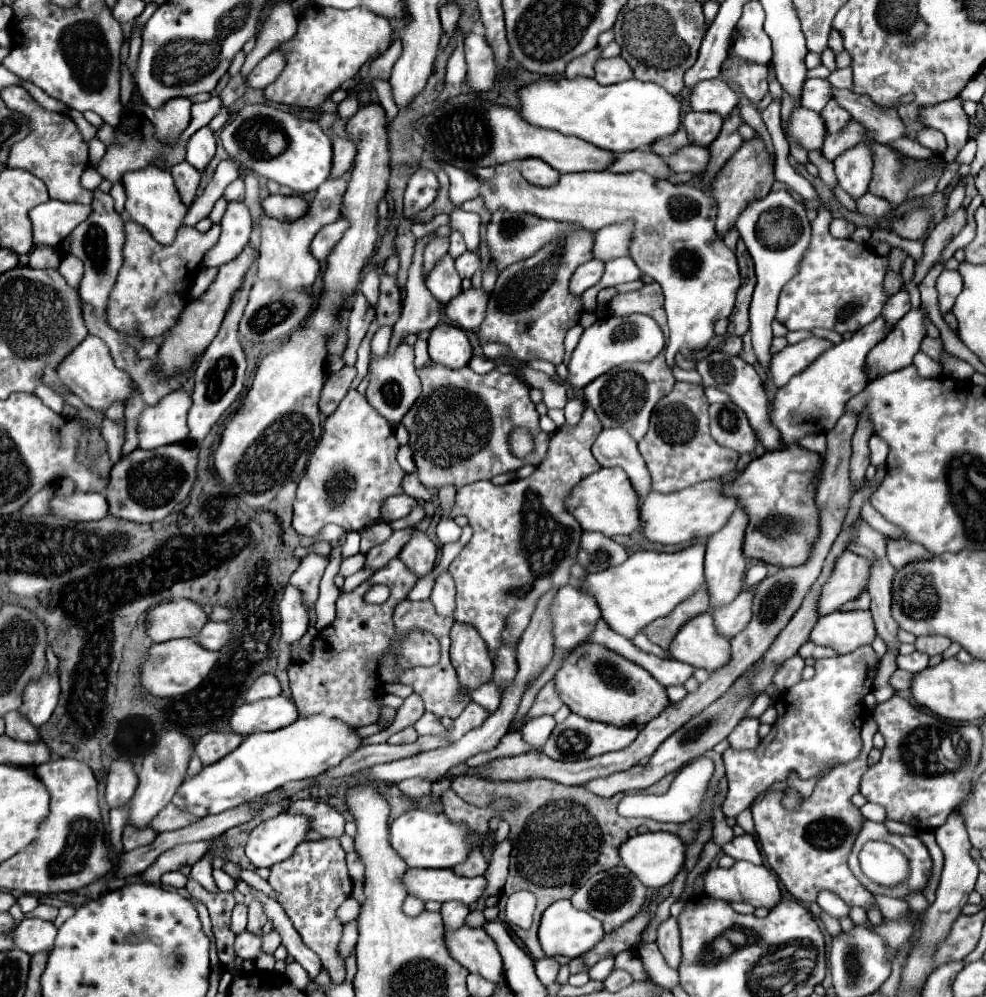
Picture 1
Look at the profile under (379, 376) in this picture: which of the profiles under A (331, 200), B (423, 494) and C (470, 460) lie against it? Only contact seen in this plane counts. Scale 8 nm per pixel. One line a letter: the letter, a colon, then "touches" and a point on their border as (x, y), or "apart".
A: apart
B: apart
C: touches (418, 398)

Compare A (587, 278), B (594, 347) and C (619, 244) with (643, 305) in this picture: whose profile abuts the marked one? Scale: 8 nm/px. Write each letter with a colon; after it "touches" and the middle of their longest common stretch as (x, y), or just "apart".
A: apart
B: touches (642, 313)
C: apart

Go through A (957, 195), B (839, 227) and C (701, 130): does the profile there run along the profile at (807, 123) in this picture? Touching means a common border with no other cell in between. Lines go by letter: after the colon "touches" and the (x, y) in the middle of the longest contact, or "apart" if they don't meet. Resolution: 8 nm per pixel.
A: apart
B: apart
C: apart

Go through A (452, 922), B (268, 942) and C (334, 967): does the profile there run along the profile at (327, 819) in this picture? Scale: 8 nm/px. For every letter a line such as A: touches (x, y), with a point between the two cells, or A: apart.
A: apart
B: apart
C: touches (332, 837)

